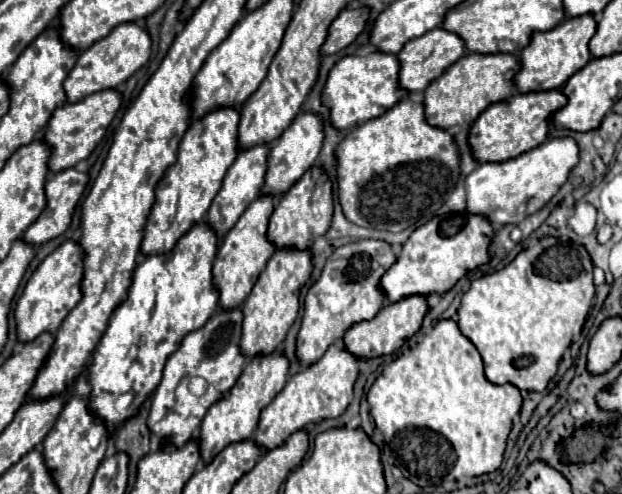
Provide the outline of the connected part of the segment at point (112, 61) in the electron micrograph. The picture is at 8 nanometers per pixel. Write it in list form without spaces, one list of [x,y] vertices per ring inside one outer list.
[[[135,23],[117,25],[107,37],[99,39],[97,43],[93,43],[89,49],[85,49],[77,57],[75,67],[71,69],[71,73],[65,79],[67,101],[77,103],[91,93],[115,89],[123,81],[127,81],[137,69],[141,69],[149,61],[149,55],[151,55],[151,39],[143,27],[139,27]]]

